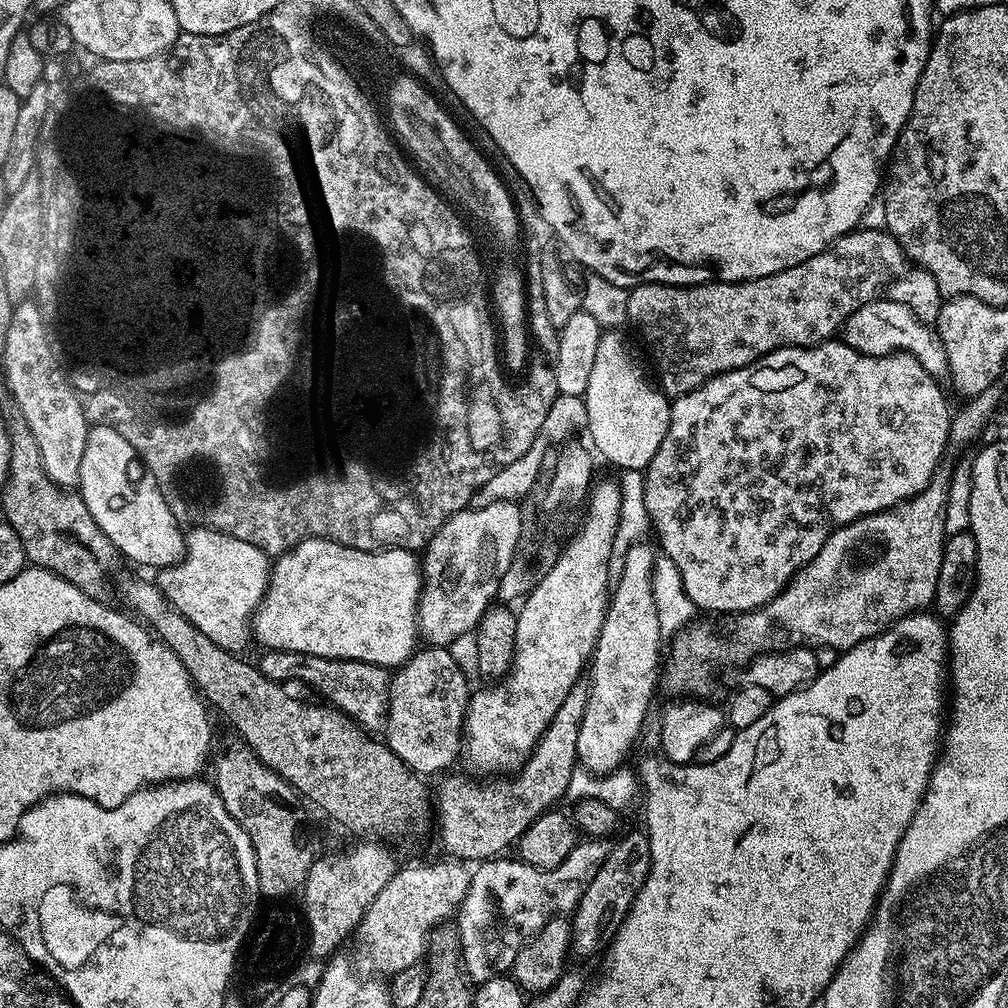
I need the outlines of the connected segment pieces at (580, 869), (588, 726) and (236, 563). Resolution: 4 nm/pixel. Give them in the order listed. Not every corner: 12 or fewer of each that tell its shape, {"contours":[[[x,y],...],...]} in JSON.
{"contours":[[[613,841],[547,870],[477,863],[454,920],[479,986],[557,914],[575,912]],[[657,553],[624,556],[592,651],[577,761],[625,763],[662,676]],[[196,526],[165,598],[210,642],[245,651],[270,557]]]}

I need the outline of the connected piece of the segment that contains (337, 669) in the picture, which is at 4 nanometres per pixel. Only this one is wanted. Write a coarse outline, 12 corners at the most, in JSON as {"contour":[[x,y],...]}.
{"contour":[[274,648],[258,660],[301,680],[361,728],[383,729],[389,669]]}

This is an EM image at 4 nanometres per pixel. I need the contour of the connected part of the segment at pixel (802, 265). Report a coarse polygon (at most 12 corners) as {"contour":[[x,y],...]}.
{"contour":[[857,227],[753,280],[640,284],[629,325],[685,396],[827,344],[905,275]]}

